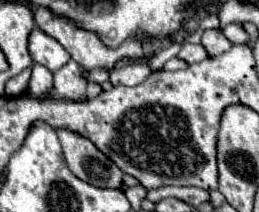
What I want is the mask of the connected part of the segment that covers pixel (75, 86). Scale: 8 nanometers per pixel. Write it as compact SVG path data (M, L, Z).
M69 61L59 71L53 73L53 89L47 93L51 99L67 99L67 101L83 101L85 99L85 87L87 81L81 77L85 69Z

